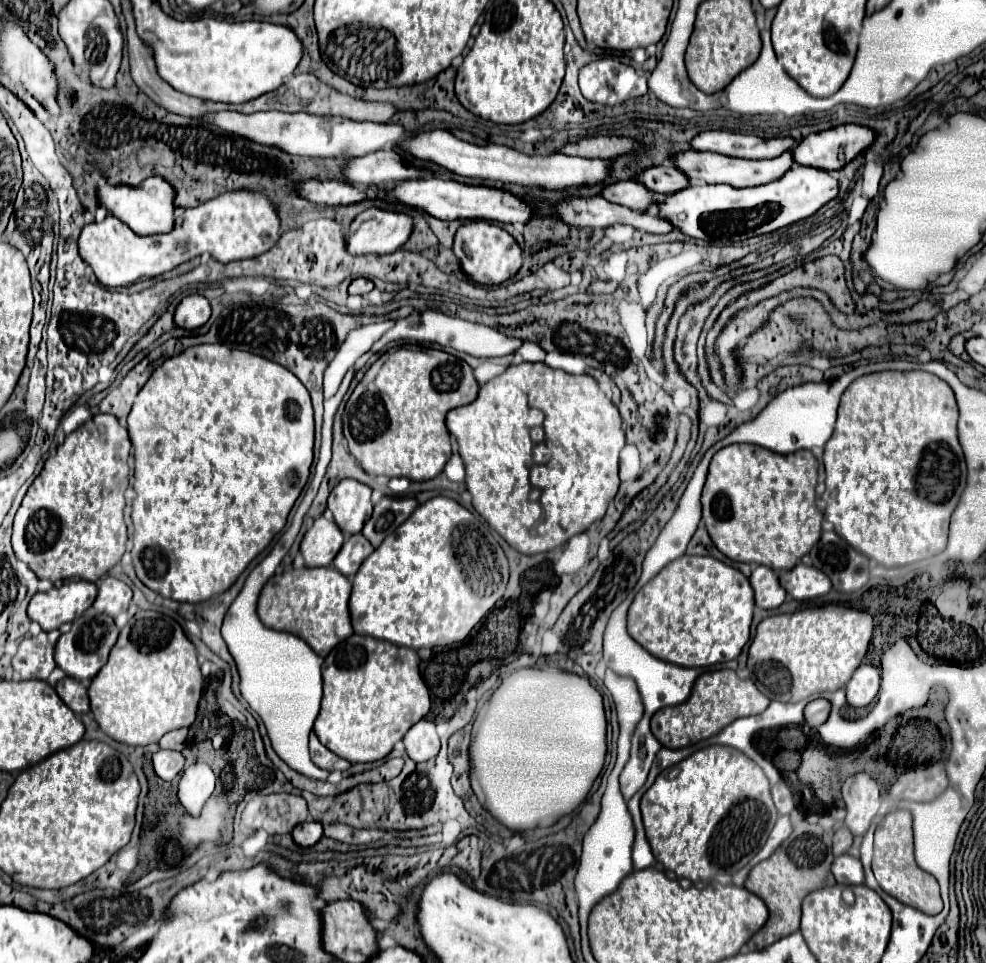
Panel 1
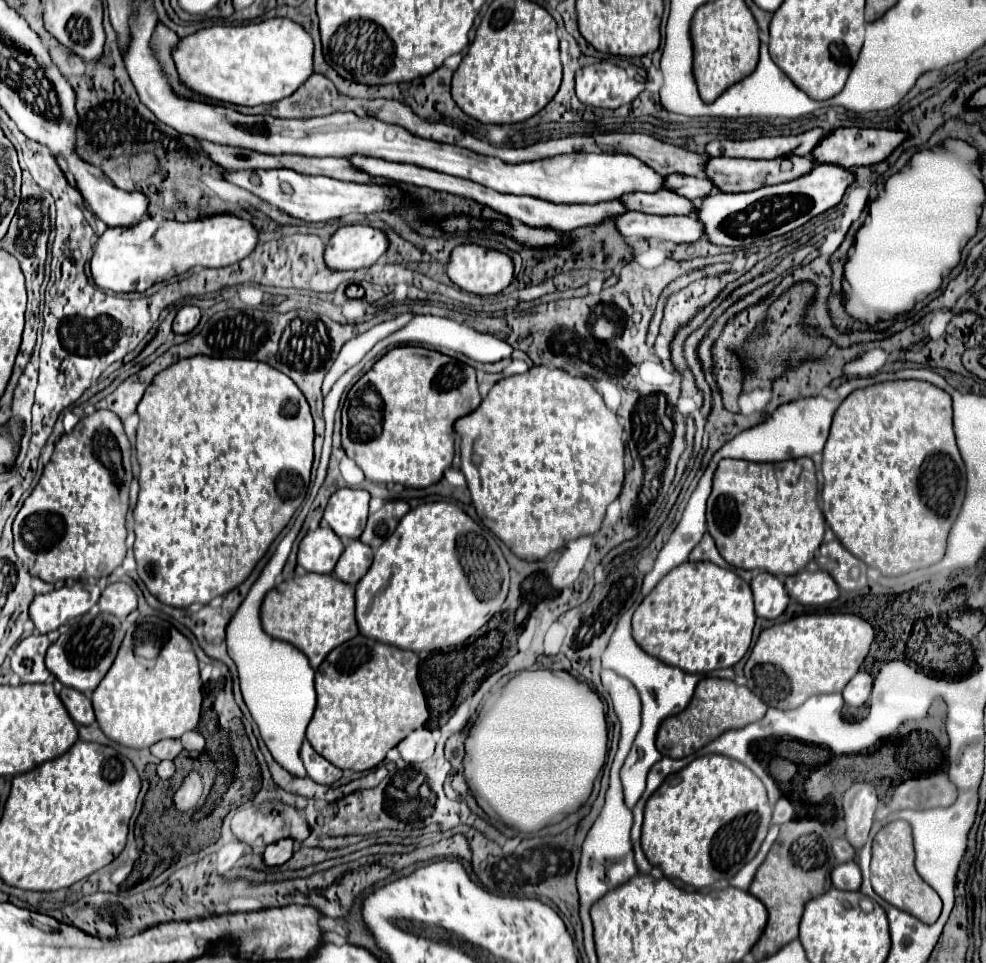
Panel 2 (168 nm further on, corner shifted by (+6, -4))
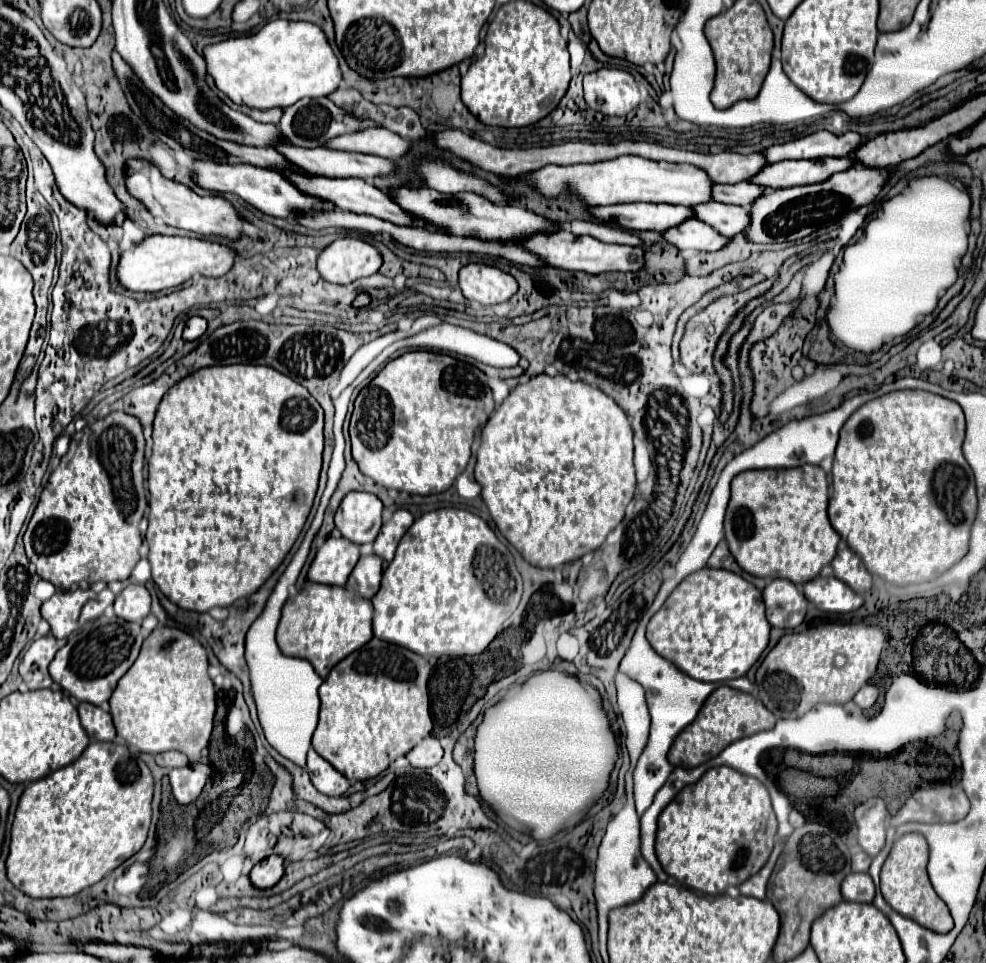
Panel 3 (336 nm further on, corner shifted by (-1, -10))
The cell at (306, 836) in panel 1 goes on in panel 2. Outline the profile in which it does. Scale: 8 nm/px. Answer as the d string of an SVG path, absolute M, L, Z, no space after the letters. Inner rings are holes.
M279 839L265 849L263 859L267 865L283 865L293 857L293 853L295 853L295 841L293 839Z

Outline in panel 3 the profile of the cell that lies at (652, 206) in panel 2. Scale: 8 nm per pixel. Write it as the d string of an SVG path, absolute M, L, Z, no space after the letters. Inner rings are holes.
M710 201L710 205L696 205L694 213L698 213L700 221L706 221L726 237L744 233L750 225L750 211L738 205Z

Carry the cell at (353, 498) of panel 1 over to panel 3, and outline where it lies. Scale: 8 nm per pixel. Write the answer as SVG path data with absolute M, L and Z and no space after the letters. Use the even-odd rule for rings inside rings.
M369 491L348 493L336 511L336 527L356 545L374 543L382 527L382 501Z

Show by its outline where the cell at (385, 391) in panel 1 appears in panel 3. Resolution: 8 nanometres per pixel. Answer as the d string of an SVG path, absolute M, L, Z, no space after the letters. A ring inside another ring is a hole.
M410 351L390 361L356 397L350 421L352 455L360 471L386 489L436 495L450 489L466 469L474 433L494 413L488 377L474 365L434 351Z

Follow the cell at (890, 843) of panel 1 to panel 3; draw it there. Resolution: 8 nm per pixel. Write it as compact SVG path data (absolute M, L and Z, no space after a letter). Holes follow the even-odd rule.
M908 833L900 839L896 839L880 875L880 891L886 899L886 903L900 915L914 919L922 927L934 931L934 933L948 933L952 929L952 915L946 907L946 903L936 895L928 881L926 873L928 865L928 843L920 833Z

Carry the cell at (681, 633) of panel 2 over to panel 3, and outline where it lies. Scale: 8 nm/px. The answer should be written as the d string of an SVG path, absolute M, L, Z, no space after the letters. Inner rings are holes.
M702 569L688 575L650 619L650 645L680 671L698 681L738 679L760 659L770 639L762 593L726 569Z

